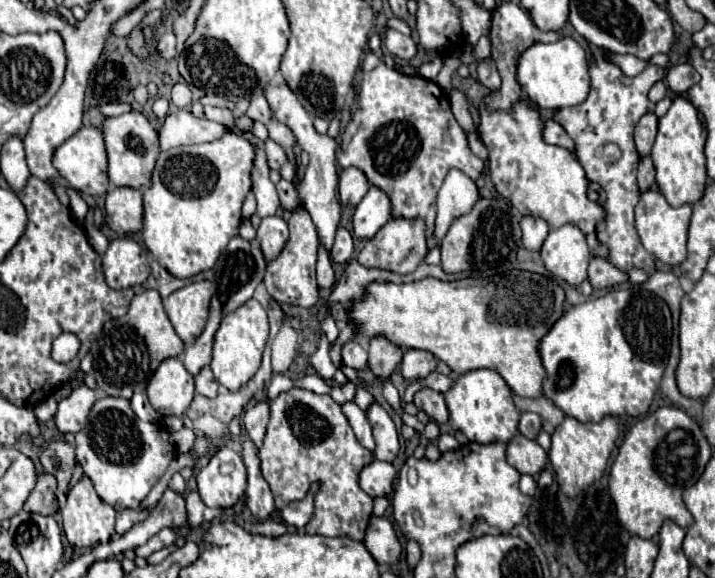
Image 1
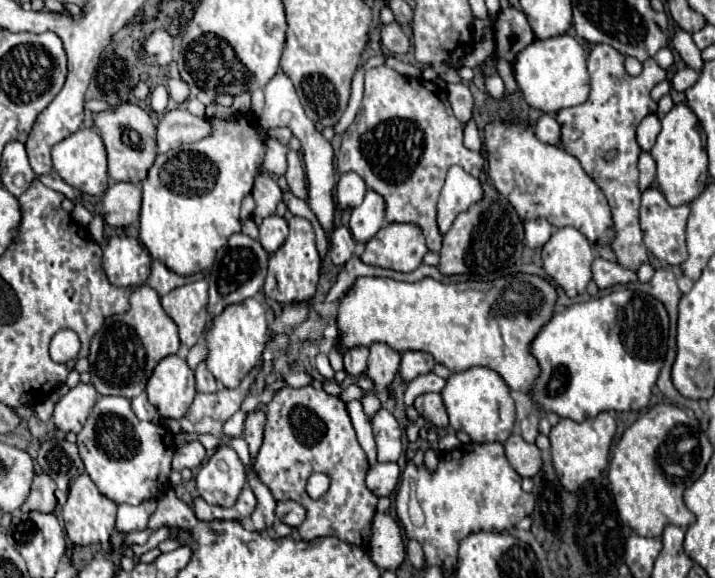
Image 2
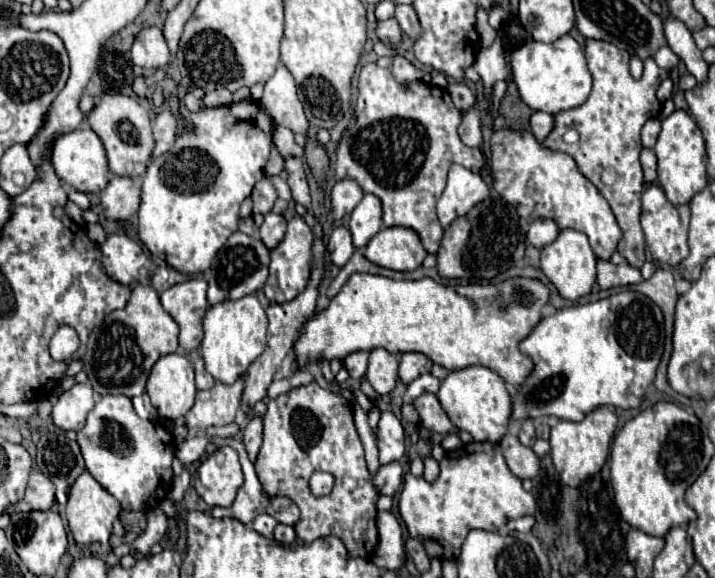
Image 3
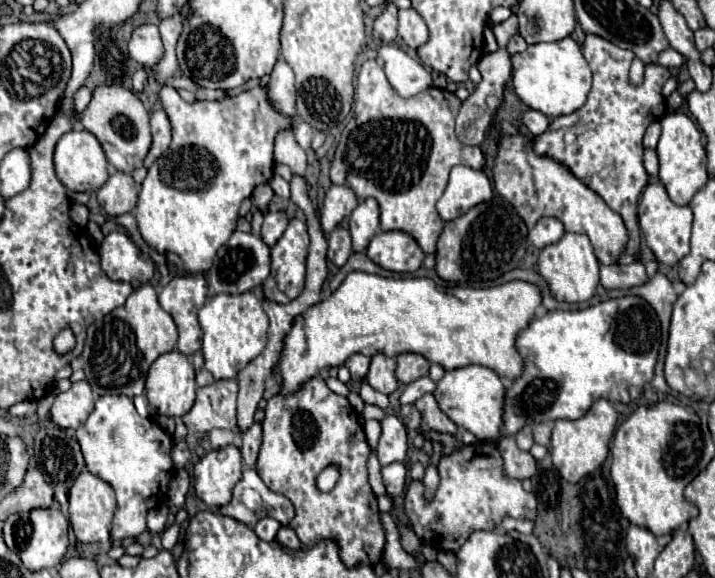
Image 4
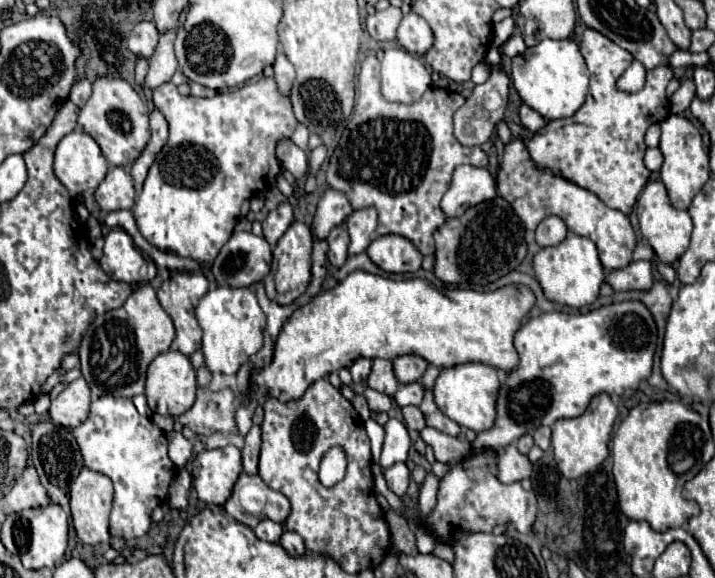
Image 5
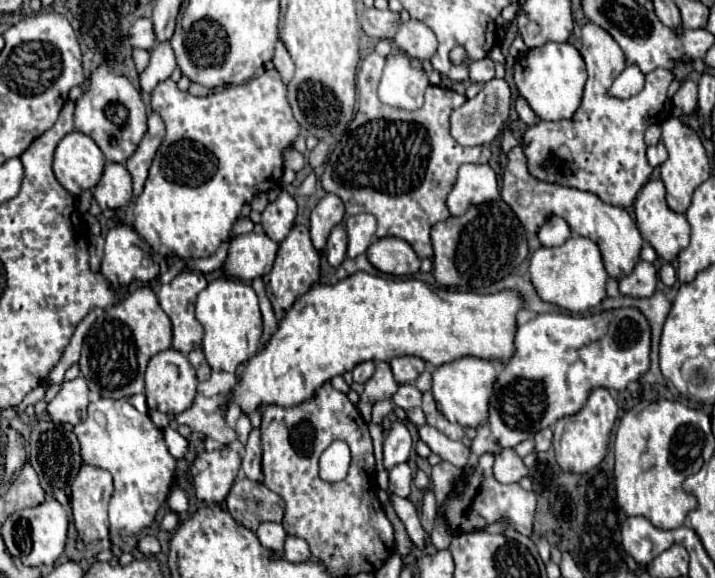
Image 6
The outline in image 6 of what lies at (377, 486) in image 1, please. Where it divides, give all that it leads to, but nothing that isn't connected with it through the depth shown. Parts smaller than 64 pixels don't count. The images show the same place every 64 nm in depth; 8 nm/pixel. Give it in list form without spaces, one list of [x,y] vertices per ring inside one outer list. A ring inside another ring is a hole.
[[[398,464],[396,468],[390,470],[390,490],[400,496],[408,498],[412,488],[412,470],[408,464]]]

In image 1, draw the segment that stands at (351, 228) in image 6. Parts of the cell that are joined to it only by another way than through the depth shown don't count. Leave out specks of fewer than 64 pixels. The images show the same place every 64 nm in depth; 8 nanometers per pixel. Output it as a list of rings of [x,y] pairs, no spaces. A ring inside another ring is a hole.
[[[370,186],[366,196],[362,198],[362,202],[354,210],[354,218],[352,218],[354,236],[360,238],[360,240],[368,240],[368,238],[376,236],[376,232],[390,218],[392,216],[390,216],[390,200],[388,200],[388,196],[380,188]]]

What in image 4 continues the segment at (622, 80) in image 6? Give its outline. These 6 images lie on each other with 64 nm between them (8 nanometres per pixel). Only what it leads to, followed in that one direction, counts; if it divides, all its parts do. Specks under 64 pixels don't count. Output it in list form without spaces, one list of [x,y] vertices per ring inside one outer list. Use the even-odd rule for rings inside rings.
[[[636,58],[632,62],[632,68],[630,68],[630,84],[636,86],[636,84],[642,84],[642,82],[644,82],[644,62]]]

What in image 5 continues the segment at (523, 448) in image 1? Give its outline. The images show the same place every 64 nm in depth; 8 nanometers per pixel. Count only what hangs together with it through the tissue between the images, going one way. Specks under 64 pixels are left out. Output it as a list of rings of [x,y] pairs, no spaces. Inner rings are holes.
[[[506,446],[498,450],[498,480],[504,484],[518,482],[528,478],[532,472],[532,466],[524,454],[516,450],[516,446]]]

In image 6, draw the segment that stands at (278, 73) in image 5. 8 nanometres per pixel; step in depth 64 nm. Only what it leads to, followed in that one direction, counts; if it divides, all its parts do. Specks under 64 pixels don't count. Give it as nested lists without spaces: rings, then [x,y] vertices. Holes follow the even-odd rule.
[[[278,40],[276,42],[276,52],[274,52],[274,58],[272,58],[276,70],[282,74],[282,80],[288,84],[292,74],[294,74],[294,64],[292,64],[292,58],[288,56],[288,50],[284,48],[284,42]]]

